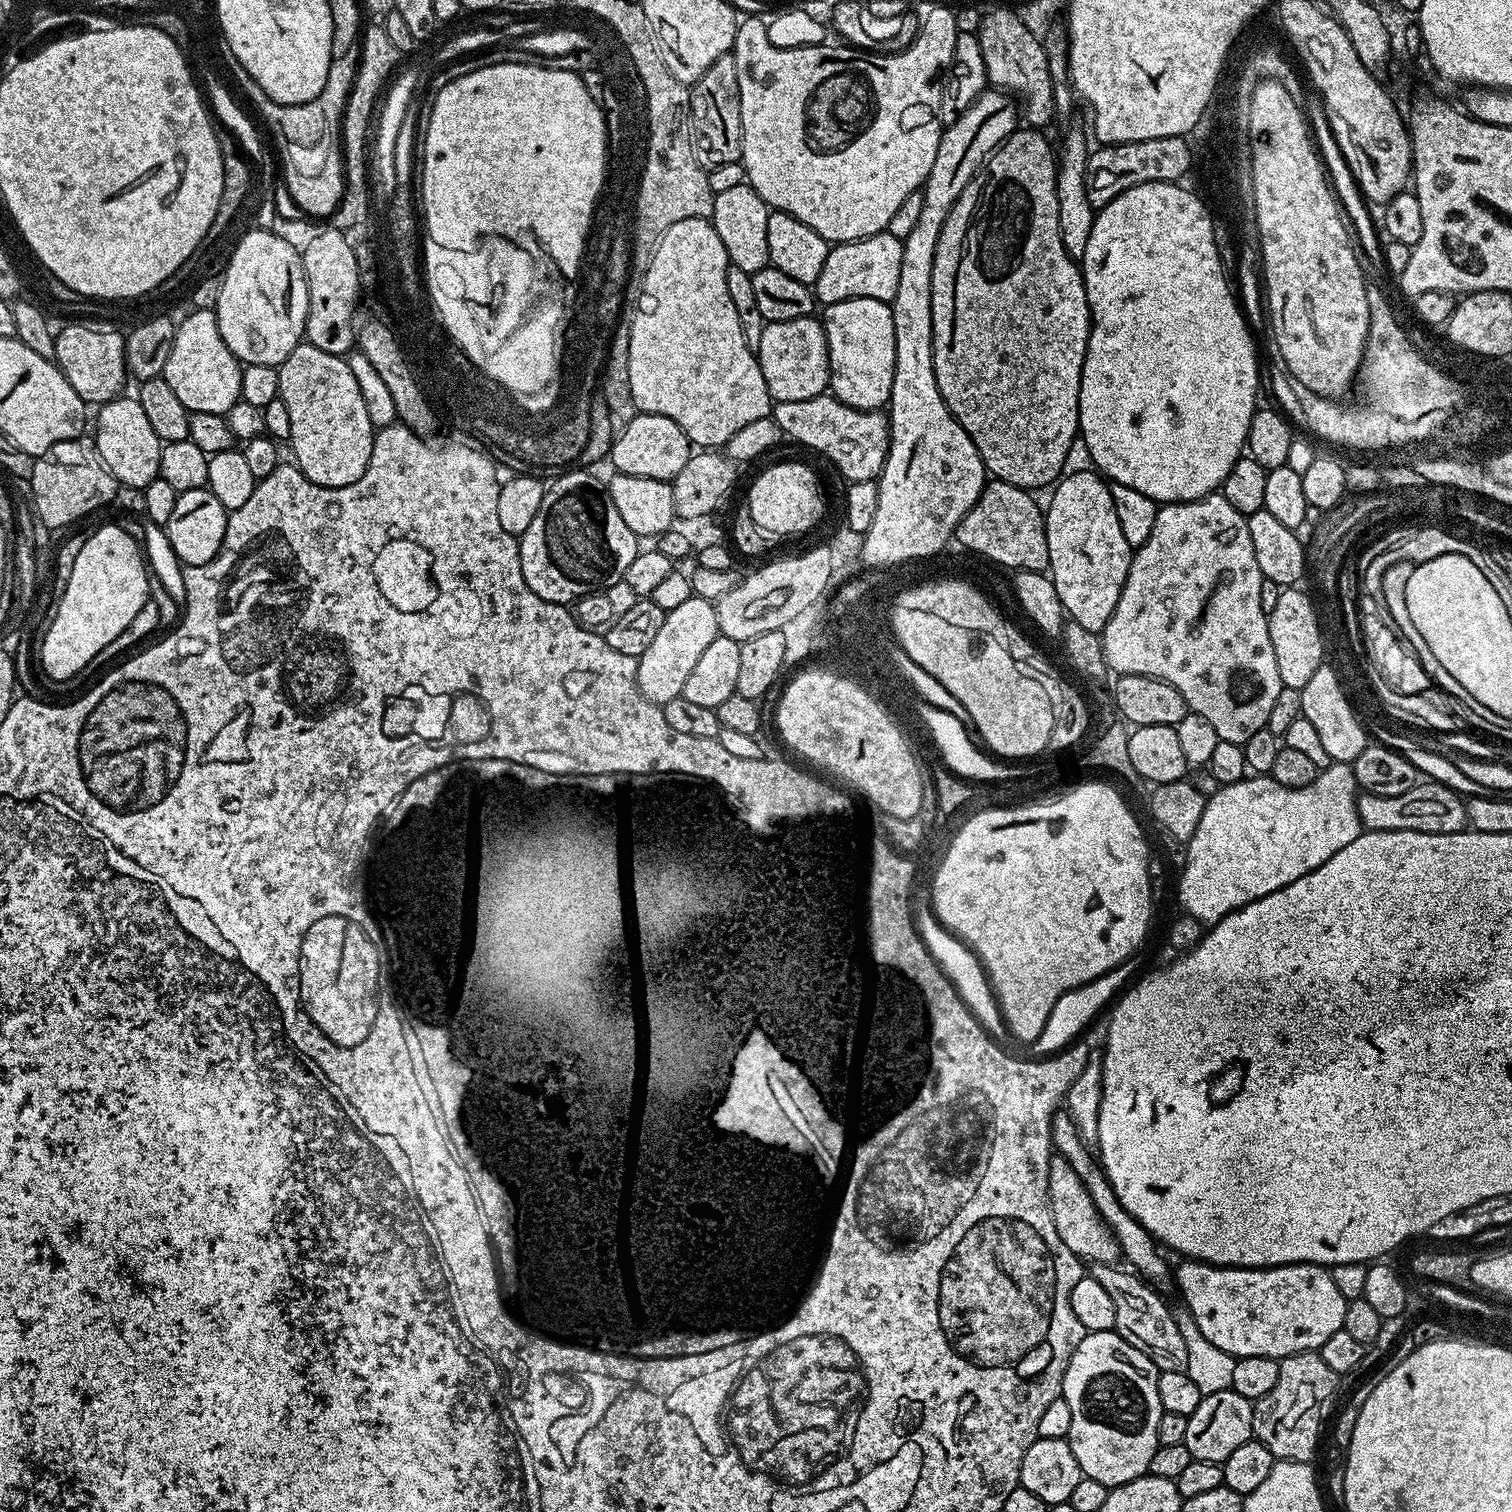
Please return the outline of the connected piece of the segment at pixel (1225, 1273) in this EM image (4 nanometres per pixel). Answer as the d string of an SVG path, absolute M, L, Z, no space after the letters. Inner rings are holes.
M1187 1258L1174 1268L1174 1284L1187 1308L1208 1342L1235 1358L1265 1356L1280 1360L1299 1352L1315 1352L1339 1328L1343 1328L1348 1301L1334 1286L1331 1271L1323 1264L1283 1264L1273 1268L1221 1268Z

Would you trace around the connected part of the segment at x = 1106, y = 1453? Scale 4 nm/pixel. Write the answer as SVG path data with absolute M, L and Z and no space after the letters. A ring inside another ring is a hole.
M1115 1330L1088 1332L1078 1342L1078 1350L1074 1350L1066 1366L1062 1398L1070 1406L1070 1430L1066 1439L1083 1475L1102 1482L1110 1490L1148 1475L1150 1458L1154 1458L1154 1450L1160 1447L1158 1418L1162 1418L1164 1407L1158 1398L1158 1370L1142 1350L1134 1350Z

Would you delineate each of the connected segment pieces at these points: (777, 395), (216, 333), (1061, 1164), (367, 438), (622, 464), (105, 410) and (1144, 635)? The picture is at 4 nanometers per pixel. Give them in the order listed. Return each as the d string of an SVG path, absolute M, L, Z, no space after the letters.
M815 315L790 318L790 322L765 323L758 359L775 403L805 401L823 395L829 387L828 343L824 325Z
M195 309L189 313L184 321L176 324L174 346L170 346L170 358L166 358L162 373L164 381L168 383L170 390L174 390L174 394L182 401L182 406L188 408L189 413L224 416L235 404L241 403L241 361L236 359L230 346L222 342L215 311Z
M1053 1155L1048 1171L1048 1201L1054 1214L1054 1230L1058 1230L1058 1238L1070 1246L1070 1250L1081 1261L1092 1264L1116 1264L1121 1259L1118 1238L1110 1226L1100 1216L1087 1193L1081 1178L1074 1174L1074 1169L1066 1157Z
M301 342L278 367L278 399L286 402L286 415L290 418L287 443L292 447L291 459L296 467L319 488L341 488L358 482L370 462L374 429L347 359Z
M642 412L613 439L610 461L616 472L634 474L634 478L658 478L671 482L678 470L686 466L693 452L693 445L688 443L678 422L670 422L670 418L662 418L658 414Z
M121 394L114 400L99 405L96 416L96 452L100 460L110 470L117 485L145 488L150 482L158 479L160 474L160 449L162 442L158 434L154 434L150 421L142 410L139 399Z
M1213 494L1204 496L1200 500L1191 500L1190 502L1182 502L1181 504L1166 504L1156 509L1156 517L1154 518L1154 530L1150 530L1150 538L1146 538L1146 542L1140 548L1135 549L1132 554L1132 565L1126 574L1126 586L1122 586L1122 594L1118 598L1118 606L1114 606L1114 614L1110 614L1110 622L1106 622L1102 639L1104 641L1104 657L1108 663L1109 669L1113 673L1120 676L1149 676L1150 678L1158 678L1162 682L1166 682L1170 686L1174 686L1174 690L1178 690L1178 694L1182 694L1182 698L1188 703L1189 713L1201 716L1210 727L1216 731L1214 734L1216 740L1225 740L1226 742L1234 742L1243 745L1246 738L1258 734L1258 730L1268 727L1268 719L1270 718L1270 710L1274 707L1274 701L1278 699L1278 694L1284 689L1282 678L1278 674L1278 662L1274 658L1274 646L1270 643L1270 630L1268 629L1268 614L1262 610L1262 582L1264 575L1262 570L1258 570L1258 558L1254 558L1254 542L1250 542L1250 526L1248 525L1248 517L1241 514L1238 510L1234 510L1234 506L1230 506L1230 502L1226 502L1223 494Z

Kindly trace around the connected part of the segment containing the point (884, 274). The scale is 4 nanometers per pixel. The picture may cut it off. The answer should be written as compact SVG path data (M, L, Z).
M882 231L870 238L862 238L845 244L833 244L826 254L822 274L818 274L814 295L821 305L846 302L850 298L874 298L890 302L898 290L898 278L902 271L903 240Z

